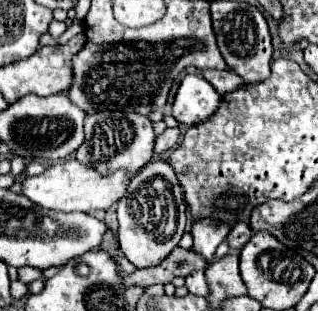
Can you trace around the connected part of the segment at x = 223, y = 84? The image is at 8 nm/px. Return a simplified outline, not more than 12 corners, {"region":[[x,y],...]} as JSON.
{"region":[[204,69],[200,75],[220,93],[238,89],[240,75],[218,69]]}

